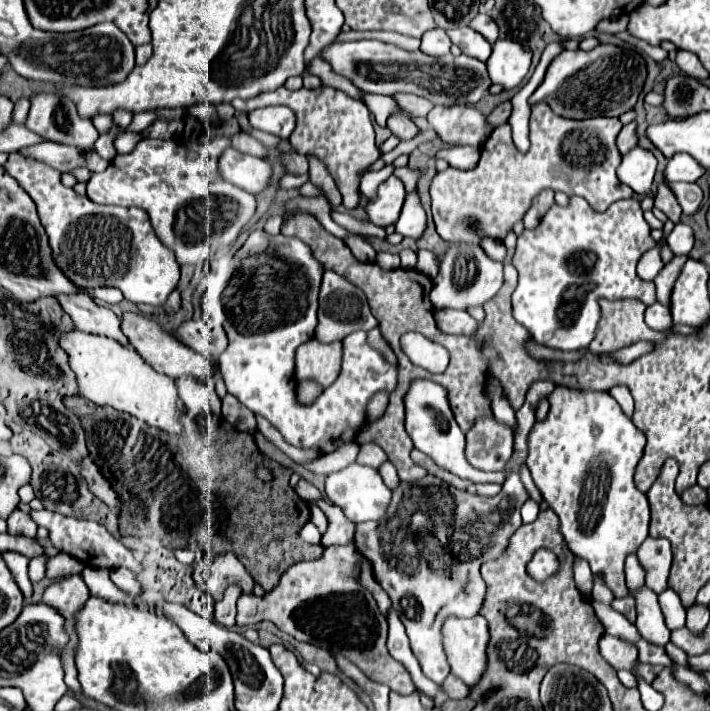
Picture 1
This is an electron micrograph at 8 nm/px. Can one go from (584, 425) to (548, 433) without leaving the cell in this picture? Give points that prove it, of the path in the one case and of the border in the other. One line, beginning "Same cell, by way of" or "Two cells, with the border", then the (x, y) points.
Same cell, by way of (547, 428)

